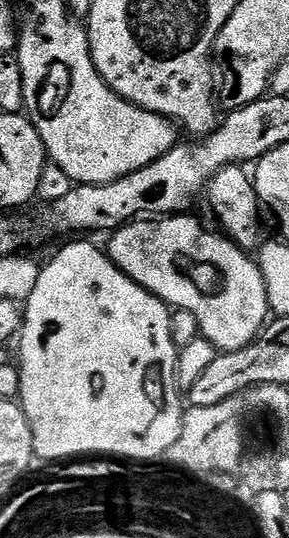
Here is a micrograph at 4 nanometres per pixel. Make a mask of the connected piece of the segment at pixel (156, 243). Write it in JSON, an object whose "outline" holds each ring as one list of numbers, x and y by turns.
{"outline":[[195,215,132,221,130,225,123,225,110,234,111,242,105,245,105,252,126,277,166,301,172,310,193,311,193,319,197,319,201,336,209,339,216,350,238,354,255,342,269,320,271,304,267,298,263,272,230,237,219,231,210,233,197,218,191,216]]}

